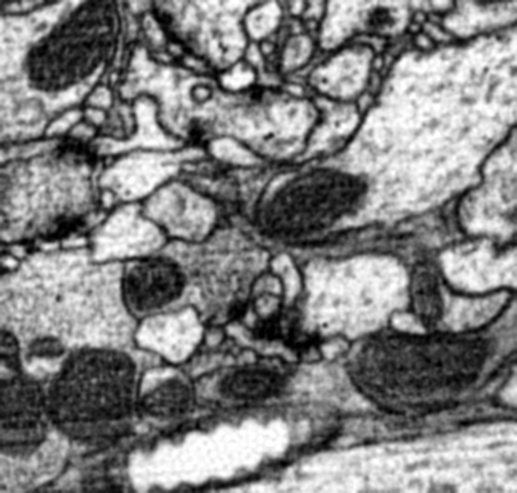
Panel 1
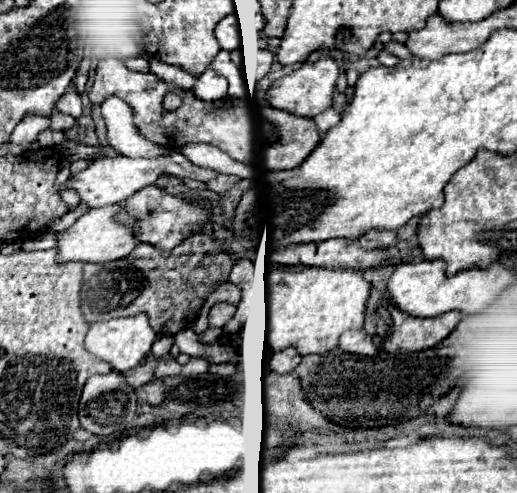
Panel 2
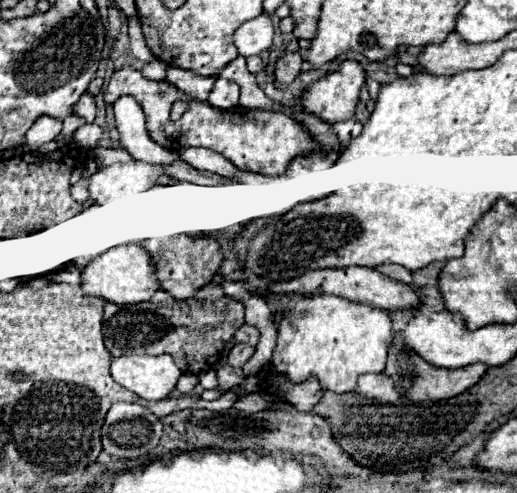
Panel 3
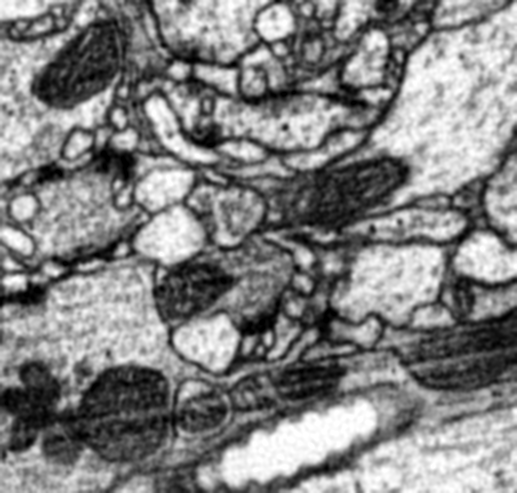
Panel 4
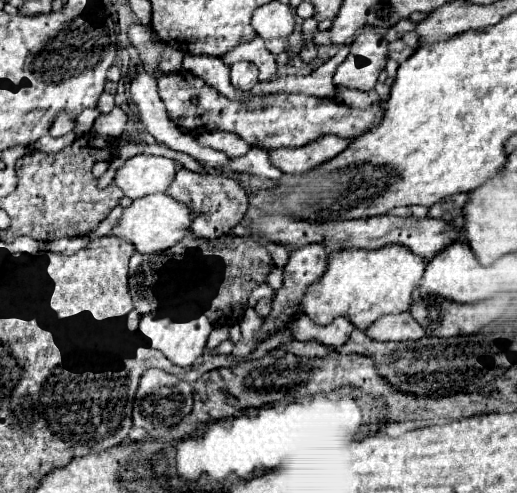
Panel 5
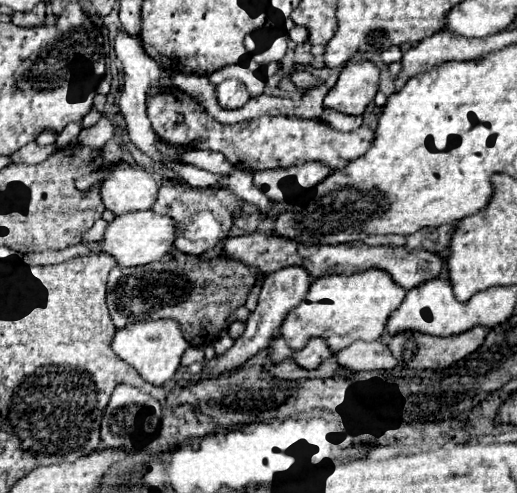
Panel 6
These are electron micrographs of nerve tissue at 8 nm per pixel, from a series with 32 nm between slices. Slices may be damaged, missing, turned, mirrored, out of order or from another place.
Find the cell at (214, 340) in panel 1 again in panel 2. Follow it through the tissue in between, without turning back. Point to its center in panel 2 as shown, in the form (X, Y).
(162, 345)

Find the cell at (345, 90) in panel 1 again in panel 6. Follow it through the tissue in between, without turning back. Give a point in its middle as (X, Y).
(359, 82)

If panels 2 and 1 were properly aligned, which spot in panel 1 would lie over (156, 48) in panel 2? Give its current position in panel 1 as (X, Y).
(187, 40)

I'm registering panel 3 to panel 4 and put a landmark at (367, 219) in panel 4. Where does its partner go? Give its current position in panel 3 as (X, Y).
(321, 269)

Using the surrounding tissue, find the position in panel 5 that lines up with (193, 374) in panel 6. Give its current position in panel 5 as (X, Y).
(220, 355)

